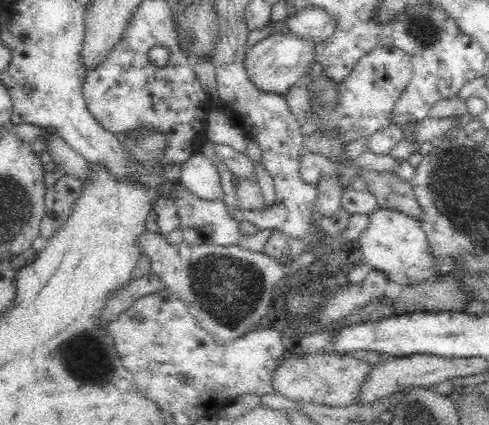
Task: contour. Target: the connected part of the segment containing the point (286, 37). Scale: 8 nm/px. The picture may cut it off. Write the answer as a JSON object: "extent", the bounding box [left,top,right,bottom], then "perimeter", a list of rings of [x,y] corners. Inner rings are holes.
{"extent":[245,31,315,94],"perimeter":[[[284,31],[271,33],[267,38],[259,40],[247,49],[245,64],[251,82],[263,92],[286,94],[295,83],[306,76],[308,64],[314,60],[315,43],[304,36]]]}

